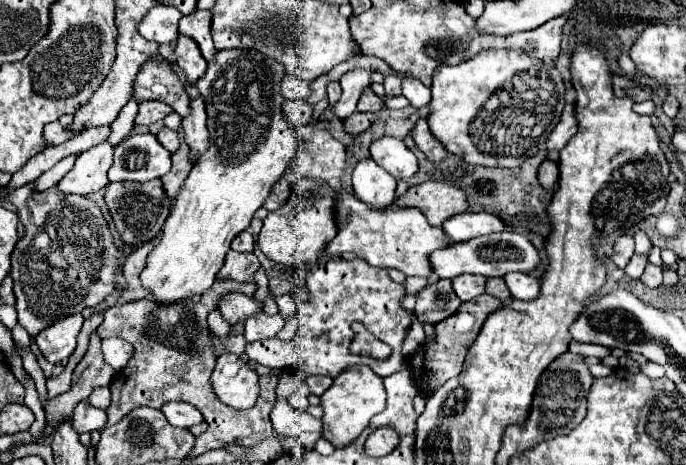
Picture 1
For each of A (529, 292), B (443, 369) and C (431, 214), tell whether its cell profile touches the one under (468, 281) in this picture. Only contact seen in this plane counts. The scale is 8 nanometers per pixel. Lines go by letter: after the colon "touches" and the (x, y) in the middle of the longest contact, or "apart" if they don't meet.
A: apart
B: touches (473, 298)
C: apart

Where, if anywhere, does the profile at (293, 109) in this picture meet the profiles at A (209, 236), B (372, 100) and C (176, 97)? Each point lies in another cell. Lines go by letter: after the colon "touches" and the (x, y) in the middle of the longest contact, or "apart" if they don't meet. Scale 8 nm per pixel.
A: touches (284, 116)
B: apart
C: apart

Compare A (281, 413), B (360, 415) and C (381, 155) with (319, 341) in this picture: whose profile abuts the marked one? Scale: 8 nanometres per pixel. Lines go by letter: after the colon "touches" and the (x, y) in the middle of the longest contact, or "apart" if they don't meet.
A: apart
B: touches (361, 364)
C: apart

